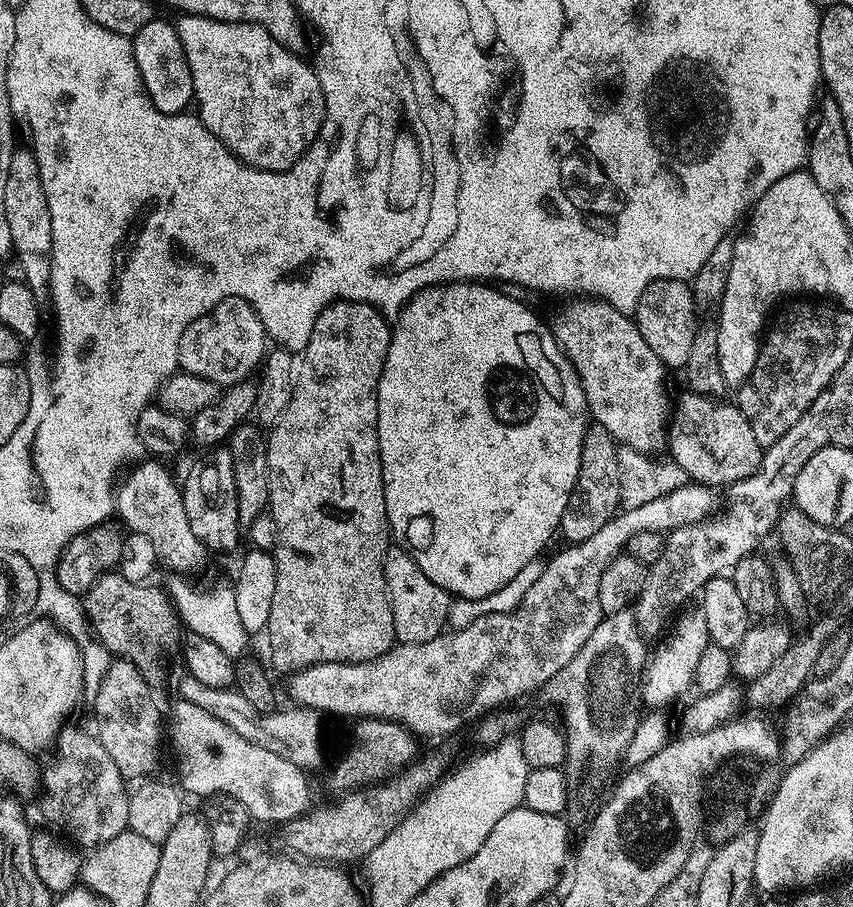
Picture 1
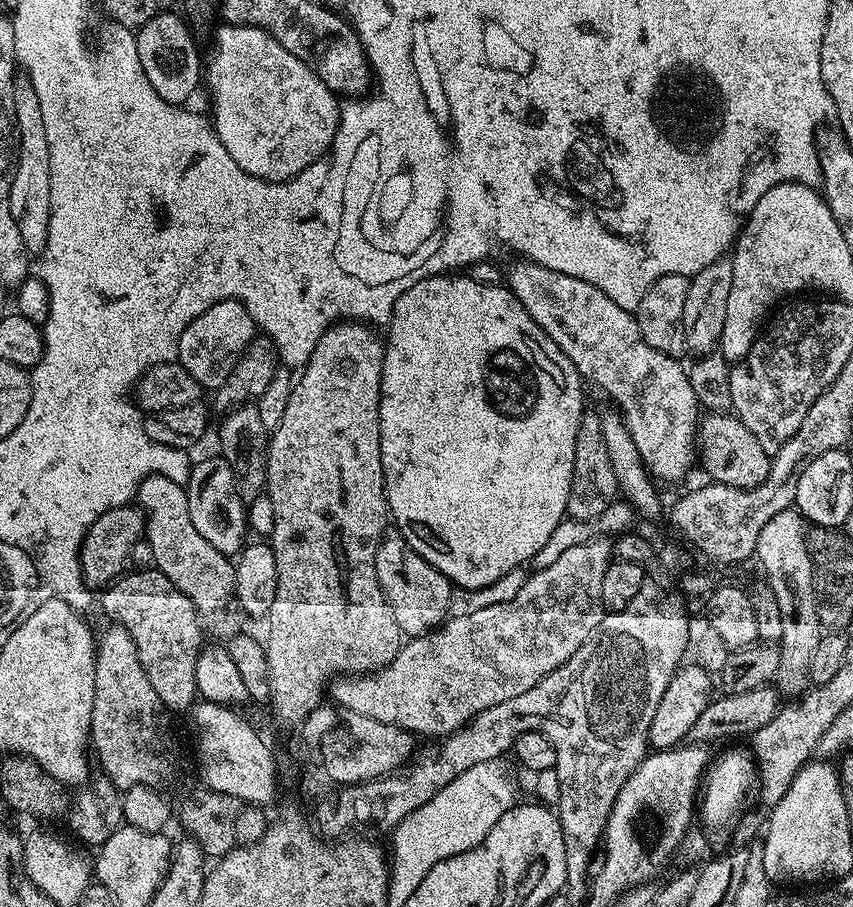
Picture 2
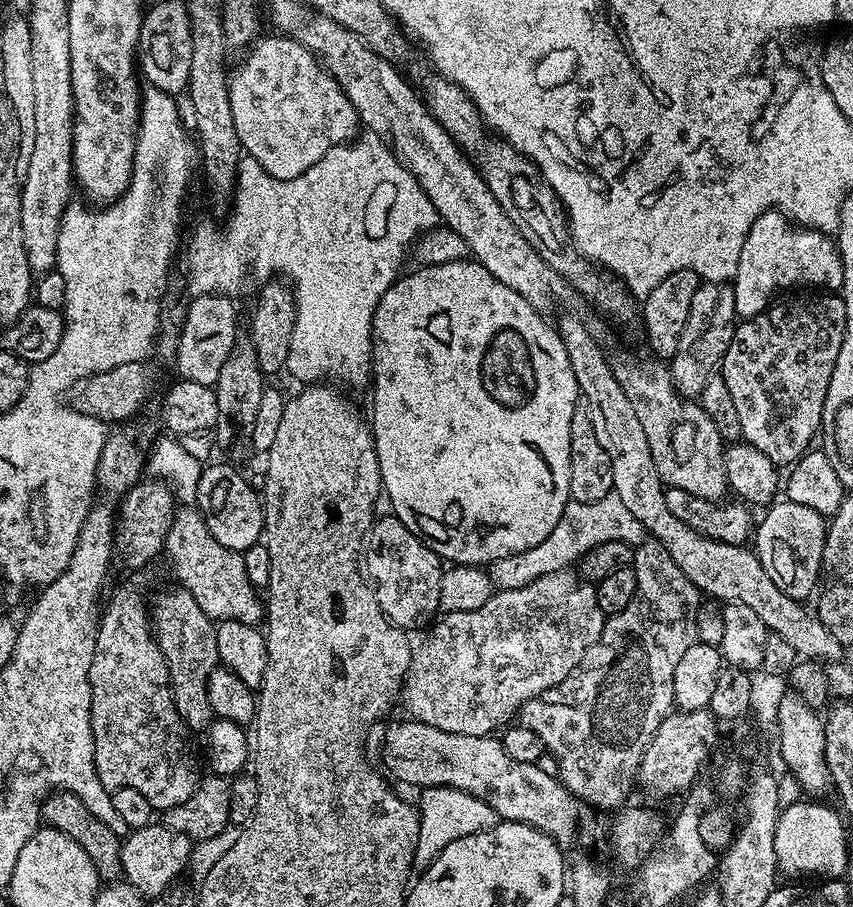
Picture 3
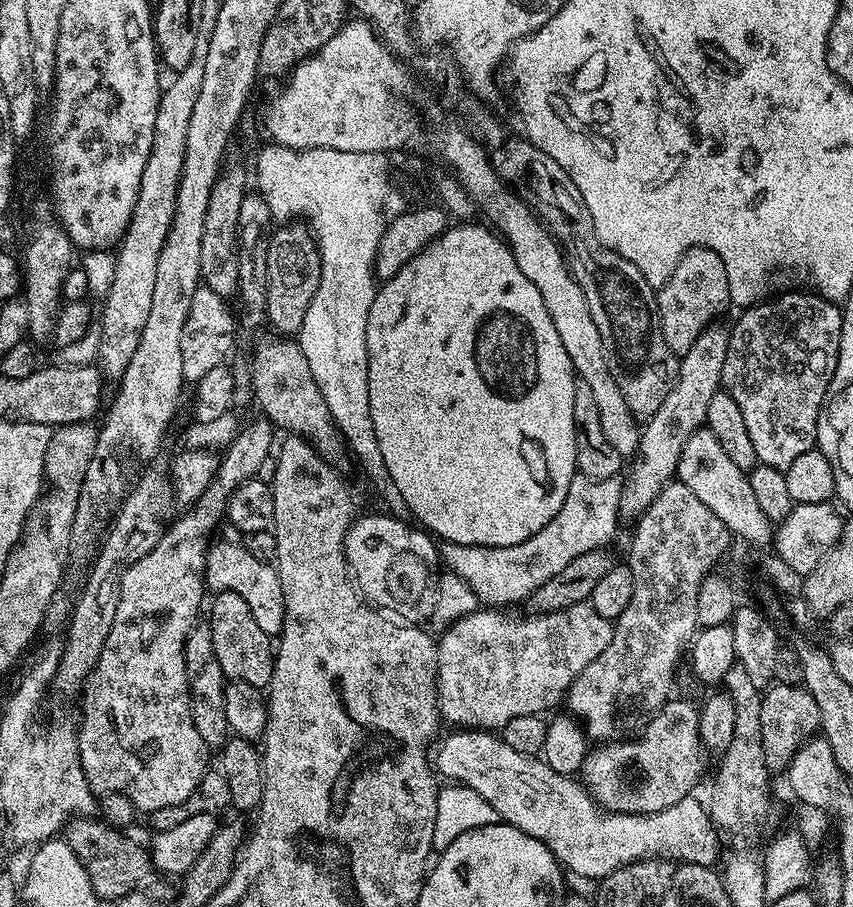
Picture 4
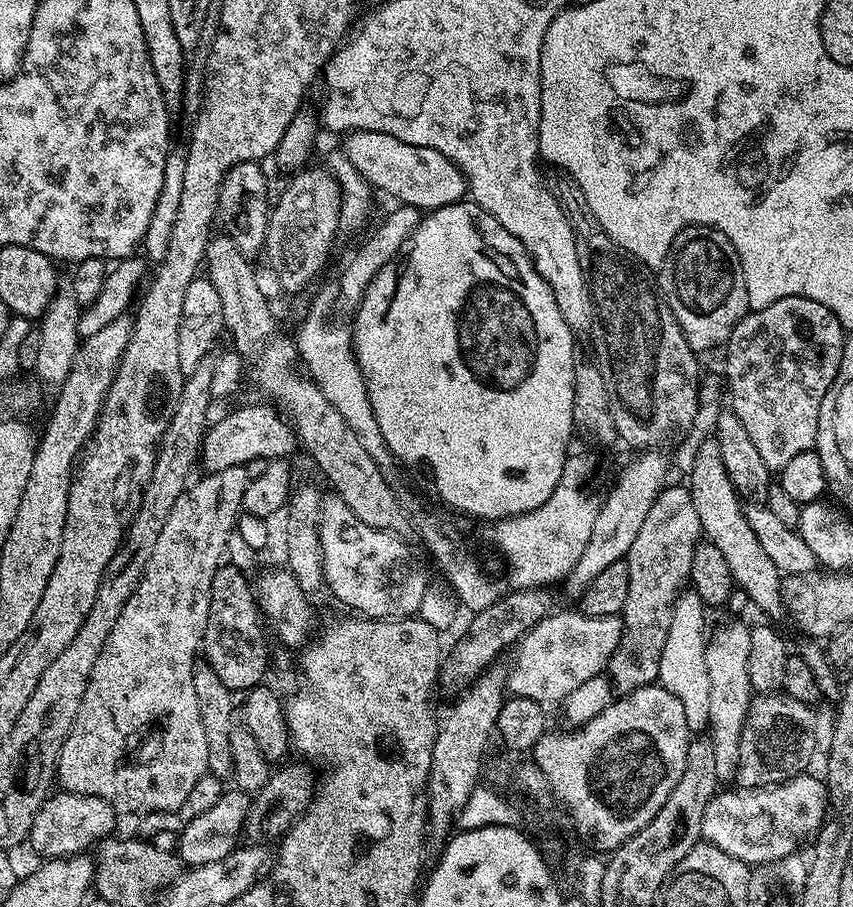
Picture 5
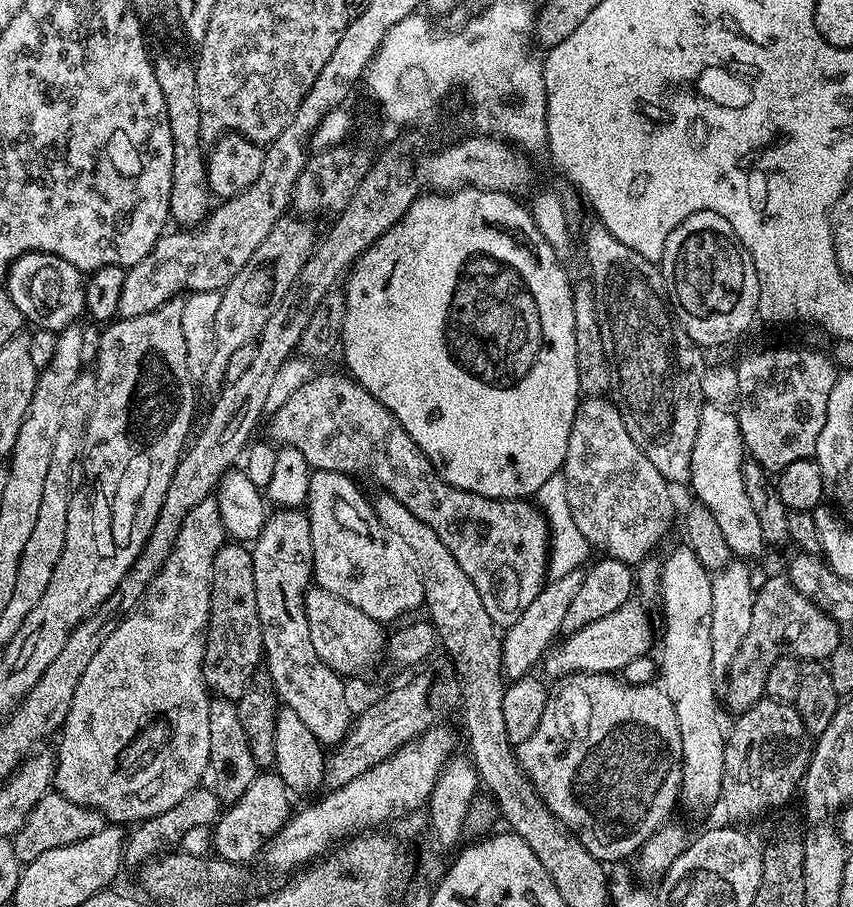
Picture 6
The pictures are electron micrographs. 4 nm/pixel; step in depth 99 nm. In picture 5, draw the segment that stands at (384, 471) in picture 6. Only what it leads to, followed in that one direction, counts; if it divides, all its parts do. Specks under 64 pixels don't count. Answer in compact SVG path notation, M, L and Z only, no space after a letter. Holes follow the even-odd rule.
M263 403L236 408L209 427L202 445L202 468L204 464L205 473L226 470L235 464L245 466L252 459L269 461L288 458L292 451L297 450L296 431L291 423L271 403Z

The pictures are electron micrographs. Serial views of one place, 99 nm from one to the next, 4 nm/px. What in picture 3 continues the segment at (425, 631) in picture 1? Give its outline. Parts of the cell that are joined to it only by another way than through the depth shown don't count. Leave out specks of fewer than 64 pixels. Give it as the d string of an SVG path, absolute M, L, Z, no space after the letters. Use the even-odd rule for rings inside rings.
M382 516L364 538L362 568L375 591L378 606L388 619L398 628L413 630L419 624L427 625L440 612L442 561L398 517Z

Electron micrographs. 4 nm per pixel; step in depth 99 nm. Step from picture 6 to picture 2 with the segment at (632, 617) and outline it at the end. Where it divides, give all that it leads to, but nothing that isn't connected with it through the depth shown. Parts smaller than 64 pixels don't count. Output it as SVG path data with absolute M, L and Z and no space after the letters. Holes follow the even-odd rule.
M593 538L582 542L582 546L566 550L558 562L536 568L514 598L474 610L474 614L469 616L452 616L425 636L409 639L387 668L360 675L344 674L333 679L330 684L331 699L346 710L366 714L366 718L396 724L421 737L443 738L449 732L457 732L463 724L470 723L482 710L523 694L530 690L530 686L538 686L542 677L558 670L558 666L566 663L578 646L590 638L606 614L602 602L602 577L613 559L614 544L611 539L600 539L604 540Z

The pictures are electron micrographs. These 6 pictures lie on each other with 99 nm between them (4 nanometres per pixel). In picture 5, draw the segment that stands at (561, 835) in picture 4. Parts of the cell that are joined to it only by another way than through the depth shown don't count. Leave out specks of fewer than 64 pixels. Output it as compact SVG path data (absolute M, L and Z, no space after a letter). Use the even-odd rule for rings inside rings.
M810 772L800 773L799 776L766 787L733 789L730 792L719 791L707 804L703 811L702 838L749 866L768 865L795 855L802 843L806 844L815 837L830 810L827 783L821 777L818 779L810 775Z

